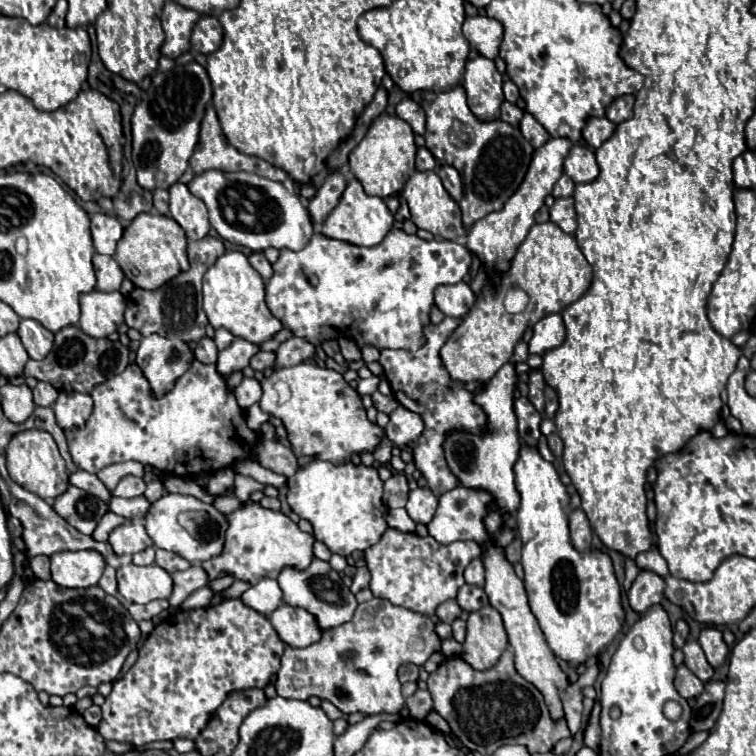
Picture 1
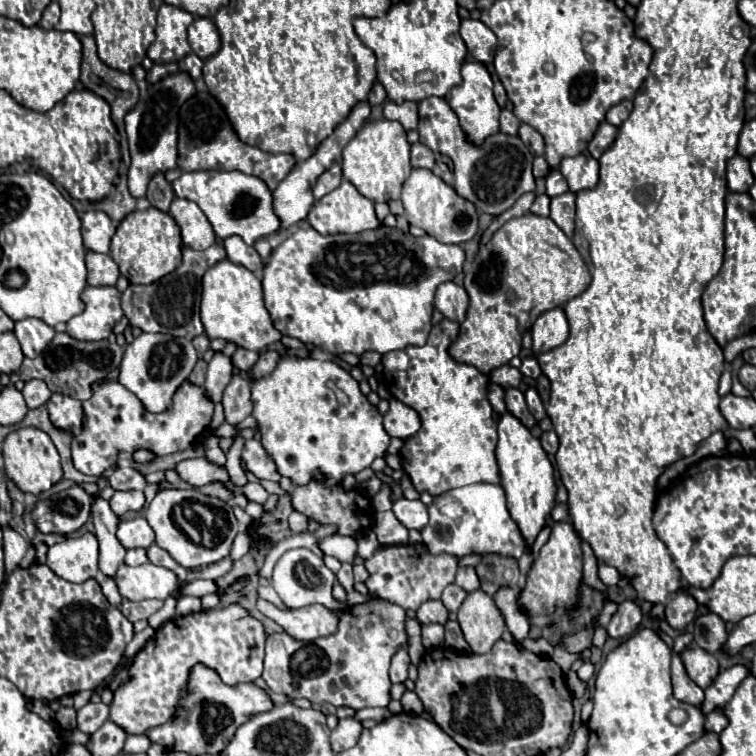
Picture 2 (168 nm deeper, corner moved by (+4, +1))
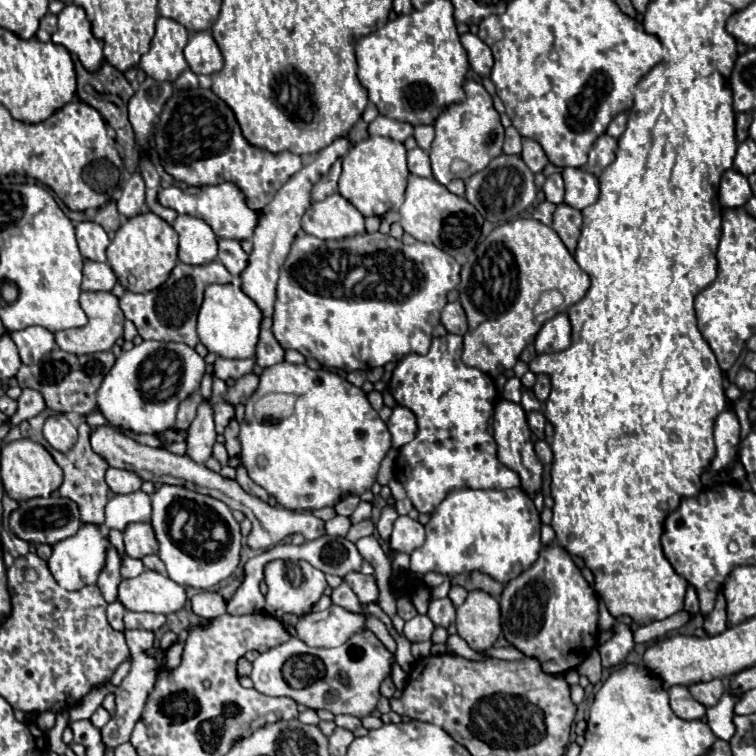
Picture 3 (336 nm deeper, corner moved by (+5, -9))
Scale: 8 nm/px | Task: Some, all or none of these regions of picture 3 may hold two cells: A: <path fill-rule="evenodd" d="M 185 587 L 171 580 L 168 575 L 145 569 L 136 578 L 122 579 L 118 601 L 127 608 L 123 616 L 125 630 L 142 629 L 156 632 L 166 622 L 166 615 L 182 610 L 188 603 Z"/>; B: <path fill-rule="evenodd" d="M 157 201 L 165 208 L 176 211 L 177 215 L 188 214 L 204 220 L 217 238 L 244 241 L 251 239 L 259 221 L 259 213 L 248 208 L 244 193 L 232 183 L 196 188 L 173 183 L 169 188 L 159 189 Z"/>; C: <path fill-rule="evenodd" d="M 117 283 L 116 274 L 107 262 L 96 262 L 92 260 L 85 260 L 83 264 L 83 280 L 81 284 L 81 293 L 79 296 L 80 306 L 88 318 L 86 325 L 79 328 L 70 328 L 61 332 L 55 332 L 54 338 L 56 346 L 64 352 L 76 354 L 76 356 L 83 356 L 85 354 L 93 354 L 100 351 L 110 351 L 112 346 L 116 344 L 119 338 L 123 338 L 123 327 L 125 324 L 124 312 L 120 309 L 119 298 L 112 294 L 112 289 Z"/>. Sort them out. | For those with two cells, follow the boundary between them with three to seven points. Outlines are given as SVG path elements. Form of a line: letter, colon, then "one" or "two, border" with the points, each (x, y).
A: two, border (127, 609), (163, 613), (165, 615)
B: one
C: two, border (81, 291), (96, 290), (110, 291)

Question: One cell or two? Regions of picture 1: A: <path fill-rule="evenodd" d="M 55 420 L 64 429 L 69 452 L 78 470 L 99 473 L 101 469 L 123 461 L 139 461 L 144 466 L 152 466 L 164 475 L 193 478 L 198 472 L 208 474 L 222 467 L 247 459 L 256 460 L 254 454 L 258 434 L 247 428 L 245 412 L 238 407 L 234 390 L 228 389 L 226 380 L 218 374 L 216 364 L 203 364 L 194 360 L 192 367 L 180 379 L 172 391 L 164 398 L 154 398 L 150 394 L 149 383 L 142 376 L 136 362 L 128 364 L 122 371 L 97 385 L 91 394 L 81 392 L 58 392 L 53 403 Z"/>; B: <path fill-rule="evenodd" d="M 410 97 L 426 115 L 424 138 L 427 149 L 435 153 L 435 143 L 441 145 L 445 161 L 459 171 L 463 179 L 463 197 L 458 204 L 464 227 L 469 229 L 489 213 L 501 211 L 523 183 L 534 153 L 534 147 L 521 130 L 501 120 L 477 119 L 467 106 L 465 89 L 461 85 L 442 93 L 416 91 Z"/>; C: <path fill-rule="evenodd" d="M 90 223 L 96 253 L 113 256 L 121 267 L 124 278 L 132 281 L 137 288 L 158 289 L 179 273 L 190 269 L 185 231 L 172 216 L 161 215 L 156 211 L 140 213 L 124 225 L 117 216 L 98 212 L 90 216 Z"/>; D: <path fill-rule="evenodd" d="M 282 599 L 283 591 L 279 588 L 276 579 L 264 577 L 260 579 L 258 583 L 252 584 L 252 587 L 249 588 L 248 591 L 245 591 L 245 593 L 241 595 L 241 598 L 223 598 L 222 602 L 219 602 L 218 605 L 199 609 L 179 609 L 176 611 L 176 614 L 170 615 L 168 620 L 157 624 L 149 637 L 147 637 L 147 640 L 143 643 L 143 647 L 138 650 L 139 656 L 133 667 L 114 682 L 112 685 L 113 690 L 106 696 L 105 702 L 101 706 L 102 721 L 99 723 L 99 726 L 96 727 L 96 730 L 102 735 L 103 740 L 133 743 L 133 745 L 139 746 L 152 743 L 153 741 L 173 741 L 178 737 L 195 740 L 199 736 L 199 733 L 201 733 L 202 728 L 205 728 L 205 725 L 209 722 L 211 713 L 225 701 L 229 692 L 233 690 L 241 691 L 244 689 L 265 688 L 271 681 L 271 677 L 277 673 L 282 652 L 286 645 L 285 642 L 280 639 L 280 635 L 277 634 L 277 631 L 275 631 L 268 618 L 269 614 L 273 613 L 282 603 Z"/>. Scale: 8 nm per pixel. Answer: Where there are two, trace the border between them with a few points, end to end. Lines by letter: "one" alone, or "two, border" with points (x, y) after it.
A: two, border (91, 394), (93, 406), (84, 424), (81, 427), (64, 430)
B: one
C: two, border (125, 225), (123, 233), (116, 243), (113, 255)
D: two, border (241, 598), (248, 606), (267, 616)

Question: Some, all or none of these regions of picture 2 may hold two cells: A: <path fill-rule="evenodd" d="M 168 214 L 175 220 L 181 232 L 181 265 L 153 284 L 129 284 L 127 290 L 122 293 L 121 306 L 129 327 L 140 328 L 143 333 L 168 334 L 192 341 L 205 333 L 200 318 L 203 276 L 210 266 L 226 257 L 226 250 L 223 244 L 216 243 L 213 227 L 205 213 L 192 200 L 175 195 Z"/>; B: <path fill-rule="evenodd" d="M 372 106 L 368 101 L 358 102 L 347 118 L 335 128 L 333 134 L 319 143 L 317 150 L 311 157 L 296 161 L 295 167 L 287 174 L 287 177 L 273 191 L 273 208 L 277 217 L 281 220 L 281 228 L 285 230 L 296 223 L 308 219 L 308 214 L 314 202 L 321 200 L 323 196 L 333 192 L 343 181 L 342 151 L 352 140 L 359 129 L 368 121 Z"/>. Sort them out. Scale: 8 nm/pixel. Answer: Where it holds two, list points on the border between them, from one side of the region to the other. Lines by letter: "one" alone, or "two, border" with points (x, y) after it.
A: two, border (216, 243), (212, 243), (205, 249), (194, 249), (188, 245), (182, 245)
B: two, border (340, 163), (334, 162), (314, 183), (311, 191), (315, 201)

